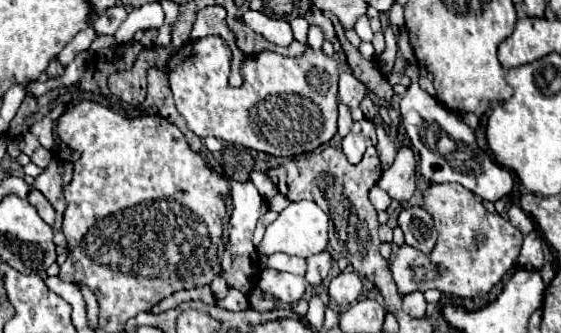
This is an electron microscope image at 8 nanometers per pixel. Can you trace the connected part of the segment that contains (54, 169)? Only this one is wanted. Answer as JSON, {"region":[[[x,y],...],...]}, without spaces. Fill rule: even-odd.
{"region":[[[50,163],[42,175],[36,177],[34,187],[52,203],[56,209],[56,223],[54,223],[54,243],[60,247],[66,247],[66,237],[62,233],[62,215],[66,209],[66,201],[62,195],[62,171],[64,167],[60,163]]]}

